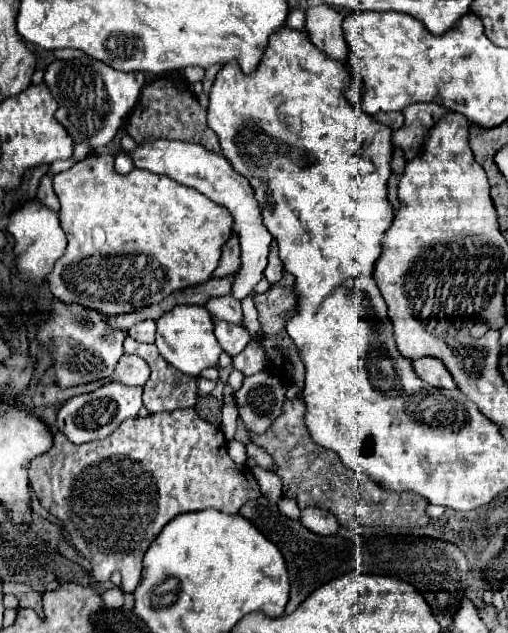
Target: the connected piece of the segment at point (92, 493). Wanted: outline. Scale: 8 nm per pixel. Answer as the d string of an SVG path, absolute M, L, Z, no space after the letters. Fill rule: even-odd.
M194 408L148 414L146 418L136 416L124 420L108 438L86 444L74 444L66 440L62 432L56 432L52 448L32 460L30 488L38 496L40 504L64 524L72 536L74 546L92 562L94 578L98 582L106 582L110 574L118 570L122 574L124 592L134 592L138 586L146 548L174 516L206 508L238 514L238 510L248 500L256 500L260 496L258 480L248 476L244 466L238 466L230 460L224 434L210 422L202 420ZM124 508L128 510L128 516L122 514Z

